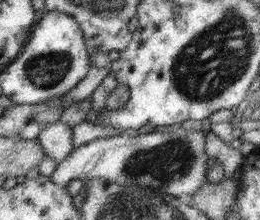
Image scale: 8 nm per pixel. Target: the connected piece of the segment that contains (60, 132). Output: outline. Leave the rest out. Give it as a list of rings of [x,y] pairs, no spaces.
[[[61,120],[46,125],[41,135],[37,137],[44,154],[57,163],[61,163],[68,155],[71,155],[74,149],[72,140],[72,127],[62,123]]]

